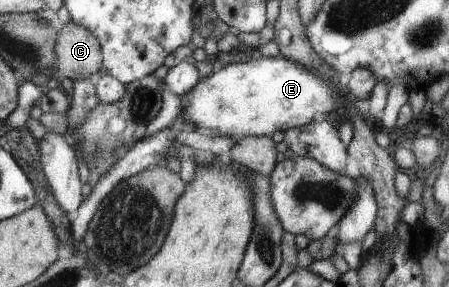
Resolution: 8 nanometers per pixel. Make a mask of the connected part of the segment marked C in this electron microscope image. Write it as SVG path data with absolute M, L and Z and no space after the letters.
M72 18L66 25L59 27L55 50L57 53L57 70L54 77L58 80L68 77L72 81L76 81L101 74L103 66L101 41L91 29L76 23Z

